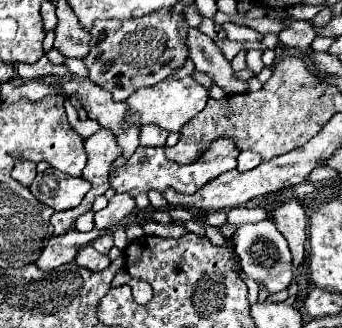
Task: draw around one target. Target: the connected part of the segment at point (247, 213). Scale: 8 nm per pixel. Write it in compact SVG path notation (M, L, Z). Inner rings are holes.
M238 207L238 209L230 209L228 211L228 223L232 225L244 225L244 223L258 223L268 219L268 211L266 209L248 209L248 207Z

